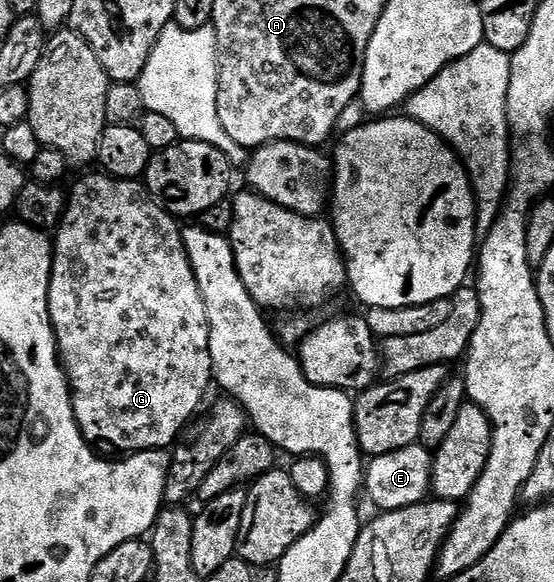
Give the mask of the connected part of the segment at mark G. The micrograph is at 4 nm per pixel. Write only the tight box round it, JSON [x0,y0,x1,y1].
[49,174,213,454]

